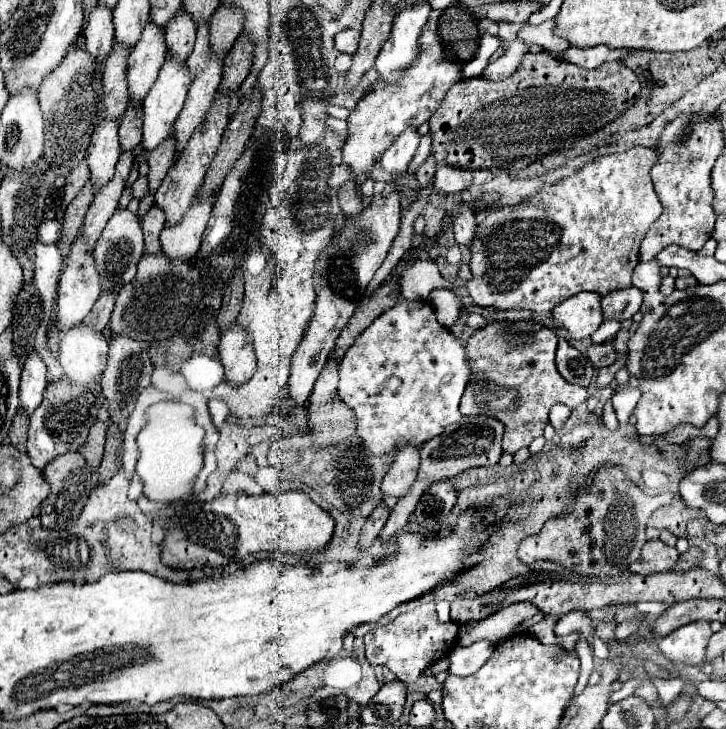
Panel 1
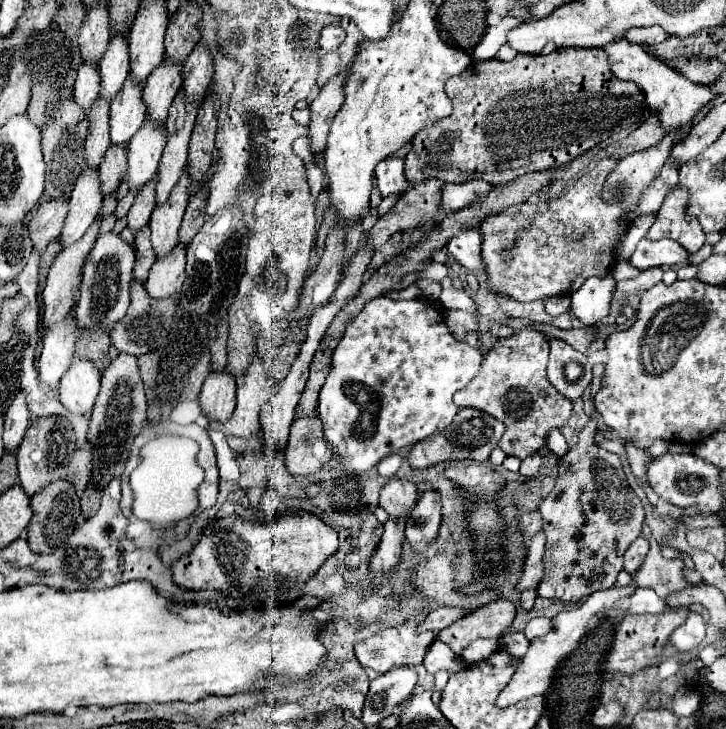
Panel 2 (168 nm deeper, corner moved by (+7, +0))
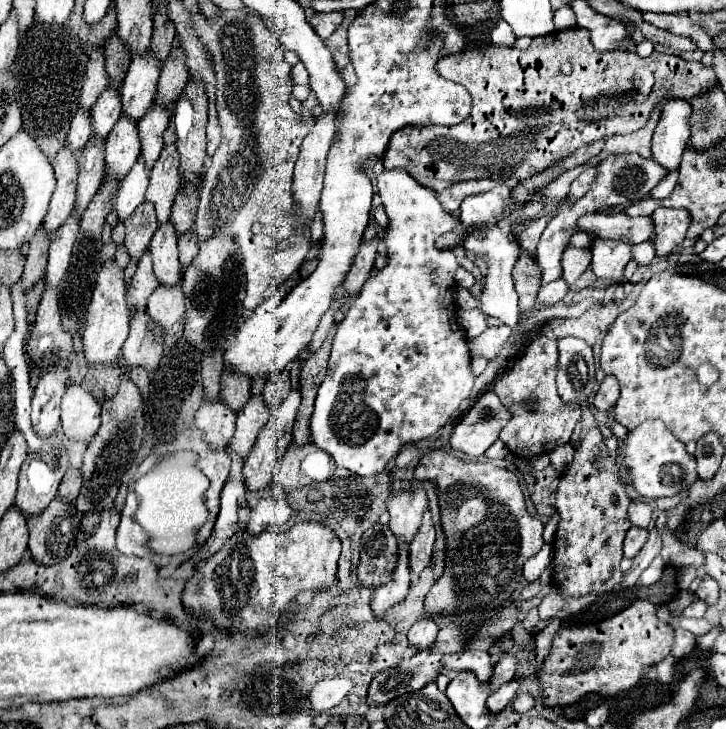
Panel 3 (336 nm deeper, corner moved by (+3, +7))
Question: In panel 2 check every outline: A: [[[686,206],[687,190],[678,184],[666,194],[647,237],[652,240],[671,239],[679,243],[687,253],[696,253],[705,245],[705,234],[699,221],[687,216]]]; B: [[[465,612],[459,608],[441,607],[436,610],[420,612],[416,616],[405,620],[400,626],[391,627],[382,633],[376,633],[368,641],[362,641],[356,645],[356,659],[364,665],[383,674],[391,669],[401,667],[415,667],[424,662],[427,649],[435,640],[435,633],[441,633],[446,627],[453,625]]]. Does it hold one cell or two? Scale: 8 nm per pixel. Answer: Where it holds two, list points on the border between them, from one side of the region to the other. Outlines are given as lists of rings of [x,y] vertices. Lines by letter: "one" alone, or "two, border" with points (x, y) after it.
A: one
B: two, border (427, 613), (417, 625), (416, 630), (418, 632), (431, 631), (434, 633)

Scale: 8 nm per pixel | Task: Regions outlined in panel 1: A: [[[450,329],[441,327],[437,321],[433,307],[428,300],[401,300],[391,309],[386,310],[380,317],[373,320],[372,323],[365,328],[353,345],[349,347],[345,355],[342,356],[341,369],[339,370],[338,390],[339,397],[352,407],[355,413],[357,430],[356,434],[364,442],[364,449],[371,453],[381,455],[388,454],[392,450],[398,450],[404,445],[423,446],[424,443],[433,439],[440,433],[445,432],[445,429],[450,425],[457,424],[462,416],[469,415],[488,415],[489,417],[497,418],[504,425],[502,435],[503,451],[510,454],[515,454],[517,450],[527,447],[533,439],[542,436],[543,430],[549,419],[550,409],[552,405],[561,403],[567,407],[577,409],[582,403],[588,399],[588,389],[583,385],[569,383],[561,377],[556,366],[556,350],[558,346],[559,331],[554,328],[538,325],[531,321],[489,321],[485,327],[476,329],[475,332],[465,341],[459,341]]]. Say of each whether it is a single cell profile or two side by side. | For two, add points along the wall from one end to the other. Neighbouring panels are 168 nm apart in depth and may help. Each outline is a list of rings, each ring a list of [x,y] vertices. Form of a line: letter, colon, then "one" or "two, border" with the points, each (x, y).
A: two, border (463, 342), (466, 357), (471, 362), (471, 371), (460, 396), (459, 412), (462, 415)

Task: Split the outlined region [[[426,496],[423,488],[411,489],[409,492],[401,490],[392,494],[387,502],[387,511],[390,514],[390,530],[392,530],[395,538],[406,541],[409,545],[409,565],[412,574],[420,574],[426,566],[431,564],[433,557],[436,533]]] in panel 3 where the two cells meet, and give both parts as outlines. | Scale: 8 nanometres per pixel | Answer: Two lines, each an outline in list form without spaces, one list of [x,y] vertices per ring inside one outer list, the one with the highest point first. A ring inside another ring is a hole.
[[[423,488],[397,491],[387,502],[390,514],[389,528],[394,537],[407,544],[413,541],[420,529],[423,513],[428,507],[427,494]]]
[[[427,507],[422,516],[420,529],[414,535],[413,541],[410,541],[408,544],[409,565],[412,574],[420,574],[426,566],[431,564],[435,536],[432,513],[430,513],[429,507]]]

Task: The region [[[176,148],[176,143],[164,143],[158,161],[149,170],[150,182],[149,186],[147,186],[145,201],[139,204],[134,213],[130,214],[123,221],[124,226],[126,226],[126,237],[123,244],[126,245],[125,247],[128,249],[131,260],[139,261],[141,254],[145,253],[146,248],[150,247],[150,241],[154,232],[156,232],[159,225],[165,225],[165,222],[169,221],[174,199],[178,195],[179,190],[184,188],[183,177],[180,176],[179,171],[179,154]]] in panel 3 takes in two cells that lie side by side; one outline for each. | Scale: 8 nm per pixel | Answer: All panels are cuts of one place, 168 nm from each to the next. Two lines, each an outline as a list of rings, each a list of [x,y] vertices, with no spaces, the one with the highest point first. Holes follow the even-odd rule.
[[[164,143],[158,161],[149,170],[150,182],[147,186],[145,201],[150,201],[154,205],[155,218],[159,225],[165,225],[165,222],[169,221],[174,199],[179,190],[184,188],[176,148],[176,143]]]
[[[150,201],[142,202],[134,213],[125,218],[123,224],[126,226],[126,237],[123,244],[128,249],[130,259],[139,261],[141,254],[150,247],[152,236],[159,226],[159,222],[155,218],[154,205]]]

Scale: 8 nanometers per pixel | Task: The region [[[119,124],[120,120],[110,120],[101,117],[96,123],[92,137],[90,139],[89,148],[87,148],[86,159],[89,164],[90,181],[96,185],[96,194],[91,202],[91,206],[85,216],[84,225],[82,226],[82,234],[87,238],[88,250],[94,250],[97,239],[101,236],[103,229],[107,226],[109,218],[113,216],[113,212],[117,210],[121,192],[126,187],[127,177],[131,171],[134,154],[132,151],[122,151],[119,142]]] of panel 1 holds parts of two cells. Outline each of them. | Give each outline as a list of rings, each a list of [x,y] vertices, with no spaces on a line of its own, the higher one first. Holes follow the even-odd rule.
[[[101,117],[90,139],[86,159],[89,164],[90,181],[93,181],[97,189],[110,181],[122,153],[119,124],[120,120]]]
[[[122,151],[110,181],[96,190],[81,230],[82,234],[87,238],[88,250],[94,250],[94,245],[105,226],[107,226],[109,218],[118,209],[117,204],[119,204],[121,192],[126,187],[127,177],[129,177],[131,166],[134,164],[133,157],[132,151]]]

